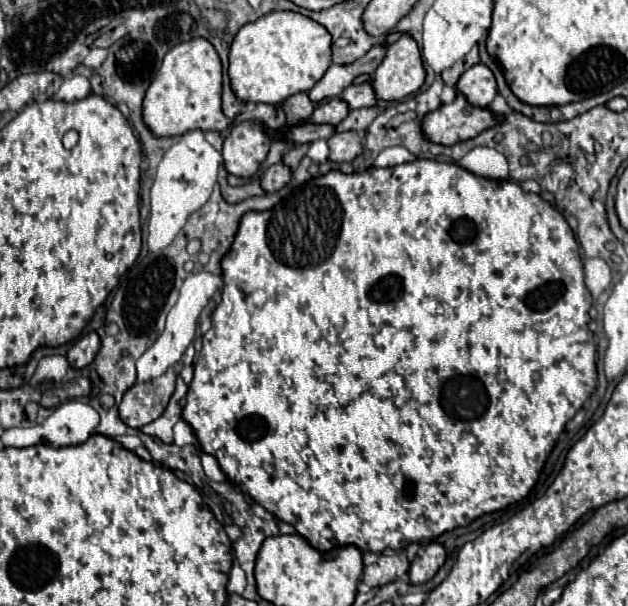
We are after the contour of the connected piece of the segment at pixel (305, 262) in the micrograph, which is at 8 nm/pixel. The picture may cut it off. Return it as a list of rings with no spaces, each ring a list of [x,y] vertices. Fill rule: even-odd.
[[[418,158],[414,162],[400,164],[394,168],[368,168],[364,172],[356,172],[356,174],[342,174],[338,170],[330,170],[324,176],[316,176],[316,178],[308,180],[306,184],[302,184],[300,190],[294,190],[288,198],[284,198],[272,210],[246,212],[242,216],[236,238],[232,242],[232,248],[222,258],[222,278],[224,278],[222,302],[216,306],[216,310],[212,314],[212,328],[202,336],[202,350],[194,364],[194,378],[192,378],[188,394],[186,394],[182,418],[192,426],[194,434],[200,442],[200,448],[206,454],[212,454],[218,458],[218,464],[230,482],[234,482],[256,504],[264,506],[270,514],[274,514],[276,520],[292,524],[296,528],[296,532],[302,538],[306,538],[308,544],[312,548],[316,548],[318,552],[330,552],[332,548],[340,548],[340,546],[356,546],[362,552],[368,550],[368,552],[380,554],[380,552],[392,548],[390,546],[392,538],[396,540],[394,542],[396,546],[392,550],[400,550],[410,542],[420,542],[422,538],[438,538],[440,534],[444,534],[448,530],[454,530],[458,526],[468,526],[482,514],[502,510],[508,504],[526,498],[528,492],[532,490],[532,486],[536,484],[536,480],[540,478],[544,462],[550,456],[566,422],[574,418],[574,414],[584,406],[584,402],[592,396],[592,392],[596,388],[596,342],[588,328],[588,324],[590,324],[588,310],[592,306],[592,296],[584,284],[584,270],[582,270],[578,242],[574,238],[574,232],[566,224],[564,214],[558,212],[552,204],[544,202],[538,194],[524,192],[520,188],[520,184],[516,184],[516,182],[486,180],[482,176],[474,176],[472,172],[466,172],[456,162],[438,162],[438,160]]]

